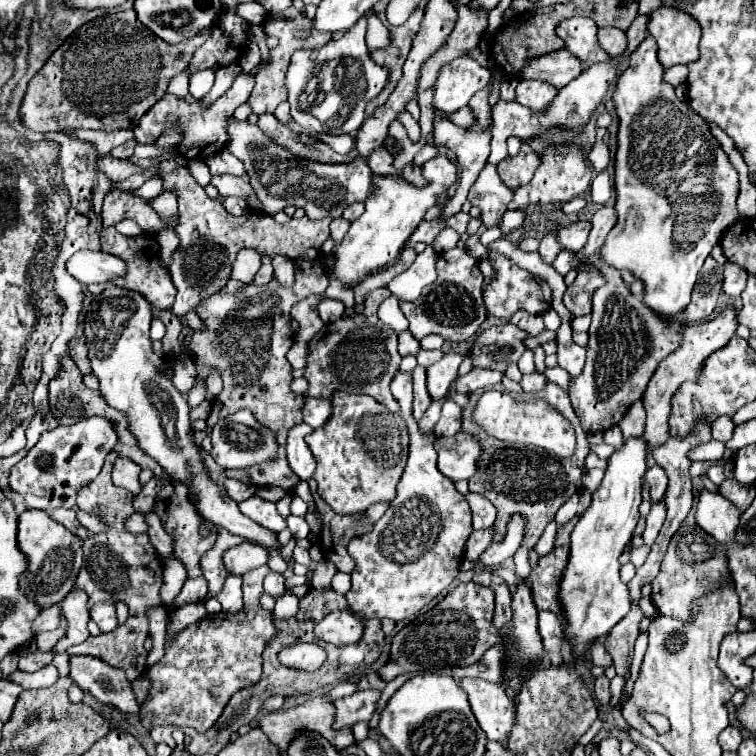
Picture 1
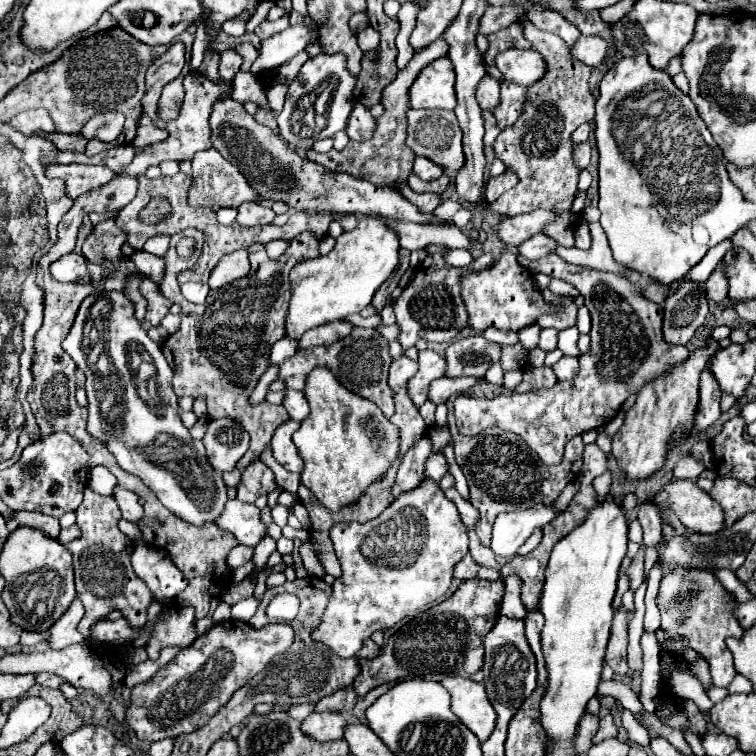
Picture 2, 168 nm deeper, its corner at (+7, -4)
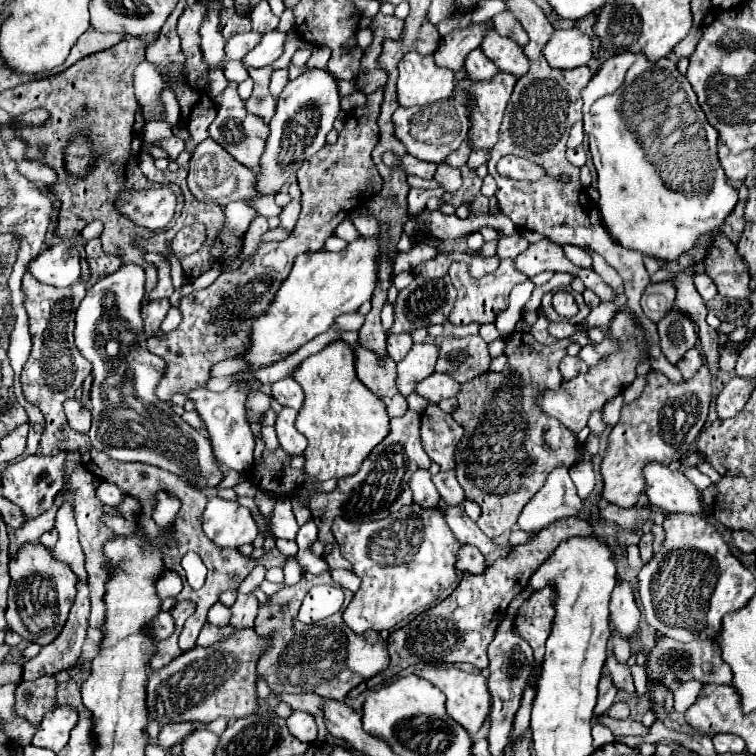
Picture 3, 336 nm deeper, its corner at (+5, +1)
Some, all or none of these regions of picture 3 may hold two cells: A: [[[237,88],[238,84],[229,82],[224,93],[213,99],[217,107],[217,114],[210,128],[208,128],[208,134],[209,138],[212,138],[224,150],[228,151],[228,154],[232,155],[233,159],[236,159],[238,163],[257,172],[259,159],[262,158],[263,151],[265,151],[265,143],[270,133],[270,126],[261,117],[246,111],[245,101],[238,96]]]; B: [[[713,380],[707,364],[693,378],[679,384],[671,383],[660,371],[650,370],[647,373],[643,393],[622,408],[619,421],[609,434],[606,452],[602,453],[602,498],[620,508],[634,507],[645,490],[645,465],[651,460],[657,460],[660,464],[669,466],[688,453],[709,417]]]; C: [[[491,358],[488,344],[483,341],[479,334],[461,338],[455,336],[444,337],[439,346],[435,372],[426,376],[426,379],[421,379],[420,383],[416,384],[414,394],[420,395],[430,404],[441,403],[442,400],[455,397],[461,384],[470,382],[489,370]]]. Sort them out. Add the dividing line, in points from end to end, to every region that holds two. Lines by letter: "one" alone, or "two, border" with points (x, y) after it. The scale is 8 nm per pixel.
A: one
B: one
C: two, border (435, 372), (446, 372), (460, 384)

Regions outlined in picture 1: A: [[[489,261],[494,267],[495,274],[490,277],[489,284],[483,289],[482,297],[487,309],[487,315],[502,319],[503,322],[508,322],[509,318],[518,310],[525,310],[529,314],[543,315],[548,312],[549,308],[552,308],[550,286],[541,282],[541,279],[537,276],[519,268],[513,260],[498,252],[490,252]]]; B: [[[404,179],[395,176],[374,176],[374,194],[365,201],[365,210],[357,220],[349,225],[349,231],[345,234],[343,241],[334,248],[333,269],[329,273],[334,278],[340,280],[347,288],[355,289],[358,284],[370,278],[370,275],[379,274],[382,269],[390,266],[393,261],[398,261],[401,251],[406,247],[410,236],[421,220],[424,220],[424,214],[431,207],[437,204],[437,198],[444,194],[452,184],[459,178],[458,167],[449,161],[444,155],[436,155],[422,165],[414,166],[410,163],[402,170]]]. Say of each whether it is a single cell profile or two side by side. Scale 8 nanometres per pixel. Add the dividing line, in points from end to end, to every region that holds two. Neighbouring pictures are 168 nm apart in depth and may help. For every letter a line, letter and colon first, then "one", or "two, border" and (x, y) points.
A: one
B: two, border (422, 167), (422, 175), (427, 180), (422, 187), (417, 187), (410, 180), (404, 179)

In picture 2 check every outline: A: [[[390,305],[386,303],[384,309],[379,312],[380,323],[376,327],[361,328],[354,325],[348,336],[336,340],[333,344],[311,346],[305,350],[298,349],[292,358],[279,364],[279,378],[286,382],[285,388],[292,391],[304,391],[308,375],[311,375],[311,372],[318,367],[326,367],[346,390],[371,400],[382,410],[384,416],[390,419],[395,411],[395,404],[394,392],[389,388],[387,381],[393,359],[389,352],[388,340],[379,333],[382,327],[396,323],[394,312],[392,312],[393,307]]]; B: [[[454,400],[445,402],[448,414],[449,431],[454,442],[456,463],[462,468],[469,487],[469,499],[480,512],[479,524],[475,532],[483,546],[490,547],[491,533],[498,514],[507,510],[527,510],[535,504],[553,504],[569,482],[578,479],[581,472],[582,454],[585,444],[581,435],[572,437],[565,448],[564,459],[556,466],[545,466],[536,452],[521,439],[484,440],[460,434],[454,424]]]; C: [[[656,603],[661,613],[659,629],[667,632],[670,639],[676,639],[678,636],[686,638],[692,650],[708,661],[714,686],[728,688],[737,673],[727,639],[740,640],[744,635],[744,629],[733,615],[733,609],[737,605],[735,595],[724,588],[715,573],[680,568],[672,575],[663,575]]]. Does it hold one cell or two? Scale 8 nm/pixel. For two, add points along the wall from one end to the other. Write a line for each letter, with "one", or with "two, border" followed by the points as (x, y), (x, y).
A: one
B: one
C: one

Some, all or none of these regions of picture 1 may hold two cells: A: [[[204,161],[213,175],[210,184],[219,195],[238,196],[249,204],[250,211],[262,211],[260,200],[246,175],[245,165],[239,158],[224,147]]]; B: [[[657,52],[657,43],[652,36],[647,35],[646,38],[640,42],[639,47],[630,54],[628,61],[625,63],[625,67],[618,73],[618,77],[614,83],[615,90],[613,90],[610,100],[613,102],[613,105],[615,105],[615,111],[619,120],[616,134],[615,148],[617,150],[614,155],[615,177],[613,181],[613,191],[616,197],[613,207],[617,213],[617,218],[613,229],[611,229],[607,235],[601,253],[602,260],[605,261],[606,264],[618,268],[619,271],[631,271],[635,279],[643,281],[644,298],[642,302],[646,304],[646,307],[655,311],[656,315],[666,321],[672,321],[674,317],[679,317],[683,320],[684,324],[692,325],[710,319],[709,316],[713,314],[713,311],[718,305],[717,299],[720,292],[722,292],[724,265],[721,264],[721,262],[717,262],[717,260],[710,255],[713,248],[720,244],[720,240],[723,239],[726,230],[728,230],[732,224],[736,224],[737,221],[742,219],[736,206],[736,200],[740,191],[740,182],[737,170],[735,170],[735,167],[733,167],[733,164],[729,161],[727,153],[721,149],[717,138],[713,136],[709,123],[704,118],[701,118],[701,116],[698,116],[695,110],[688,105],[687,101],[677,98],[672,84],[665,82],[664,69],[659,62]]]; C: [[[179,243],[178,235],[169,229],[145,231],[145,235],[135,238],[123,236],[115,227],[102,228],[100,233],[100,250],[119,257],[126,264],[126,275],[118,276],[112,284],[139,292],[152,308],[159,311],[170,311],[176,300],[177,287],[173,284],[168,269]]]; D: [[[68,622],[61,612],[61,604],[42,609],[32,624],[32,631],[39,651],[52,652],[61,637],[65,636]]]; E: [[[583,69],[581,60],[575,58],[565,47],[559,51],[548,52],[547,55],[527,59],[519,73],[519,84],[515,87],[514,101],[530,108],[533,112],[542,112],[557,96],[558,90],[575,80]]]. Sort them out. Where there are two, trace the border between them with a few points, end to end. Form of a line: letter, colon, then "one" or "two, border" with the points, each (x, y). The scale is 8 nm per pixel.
A: two, border (245, 175), (219, 174), (213, 176)
B: two, border (709, 254), (698, 269), (690, 300), (679, 316)
C: two, border (155, 232), (154, 237), (158, 244), (158, 260), (167, 269)
D: two, border (61, 612), (58, 625), (53, 630), (40, 631), (34, 635)
E: two, border (519, 79), (540, 79), (550, 83), (557, 90)

